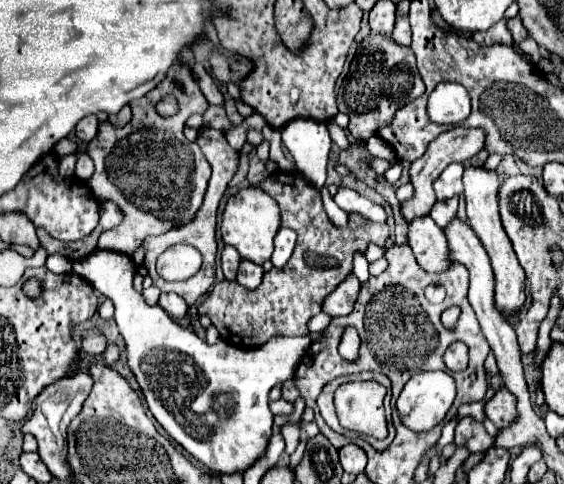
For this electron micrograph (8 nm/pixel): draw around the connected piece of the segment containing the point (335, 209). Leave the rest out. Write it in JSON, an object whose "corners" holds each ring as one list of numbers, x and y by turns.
{"corners":[[326,186,322,187,322,190,320,189,320,194,330,221,337,227,347,226,349,223,348,214,336,205]]}

